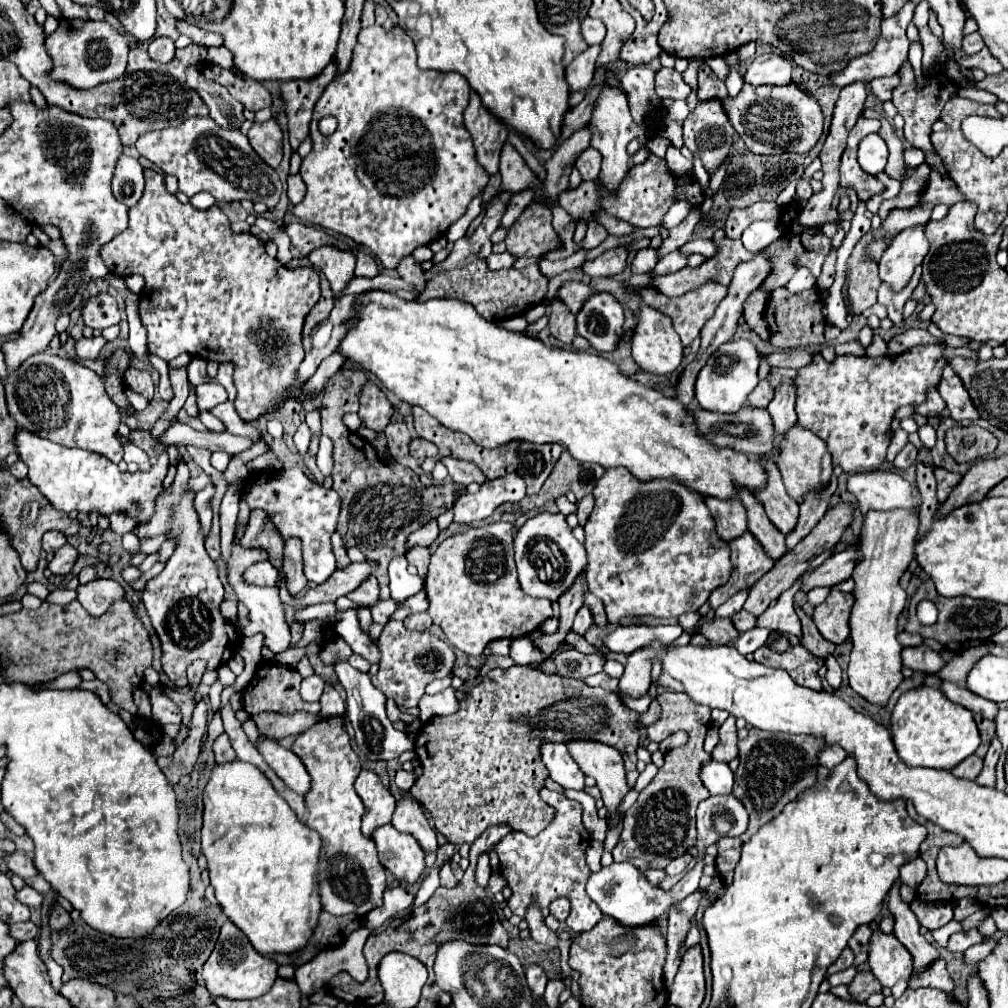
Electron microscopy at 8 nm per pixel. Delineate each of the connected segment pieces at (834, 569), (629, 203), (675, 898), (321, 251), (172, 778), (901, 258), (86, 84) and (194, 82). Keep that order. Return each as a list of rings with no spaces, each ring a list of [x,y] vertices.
[[[858,544],[846,546],[842,552],[836,552],[822,566],[804,576],[802,592],[808,592],[816,586],[834,586],[842,580],[848,580],[854,572],[854,566],[858,564],[858,556],[860,556]]]
[[[654,154],[648,156],[646,162],[634,166],[626,178],[620,182],[616,192],[610,192],[606,186],[598,184],[598,194],[600,194],[600,208],[616,216],[620,220],[626,220],[638,228],[648,228],[648,226],[658,226],[668,212],[668,208],[674,204],[674,194],[676,194],[676,180],[672,172],[666,166],[666,160],[656,158]]]
[[[700,859],[694,866],[694,870],[690,870],[676,886],[672,886],[670,890],[660,890],[660,888],[652,886],[648,880],[644,880],[644,876],[640,876],[640,870],[636,866],[632,866],[628,862],[622,862],[622,864],[614,862],[612,866],[602,868],[600,872],[596,872],[588,878],[586,892],[600,906],[602,914],[612,916],[616,922],[620,922],[624,926],[642,926],[642,924],[656,920],[664,912],[668,912],[676,902],[684,900],[688,894],[696,892],[699,889],[704,865]]]
[[[320,246],[308,254],[308,260],[314,264],[314,268],[324,272],[324,276],[328,278],[328,282],[336,294],[354,276],[356,260],[354,260],[352,250],[340,250],[334,246]]]
[[[200,700],[194,708],[192,728],[190,728],[190,734],[184,740],[184,744],[172,756],[158,758],[158,766],[172,786],[176,786],[182,776],[188,776],[194,770],[194,764],[200,754],[200,742],[206,732],[206,714],[208,714],[208,708],[206,708],[204,700]]]
[[[924,226],[906,228],[892,240],[878,260],[880,280],[888,284],[892,292],[900,292],[910,282],[914,268],[922,264],[926,252],[928,240],[924,236]]]
[[[60,20],[56,32],[44,38],[46,52],[52,60],[52,70],[48,72],[50,80],[72,86],[74,90],[92,90],[104,82],[120,78],[126,70],[128,58],[128,38],[122,36],[106,20]]]
[[[194,66],[186,68],[186,84],[200,94],[200,98],[210,108],[210,118],[220,128],[238,130],[246,122],[246,118],[242,114],[244,112],[244,104],[234,100],[224,86],[200,76],[200,72]]]

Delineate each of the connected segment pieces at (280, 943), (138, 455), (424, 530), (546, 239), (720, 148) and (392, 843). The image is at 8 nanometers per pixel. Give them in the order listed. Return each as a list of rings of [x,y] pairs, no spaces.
[[[230,760],[230,762],[224,762],[224,764],[216,764],[208,776],[208,782],[206,782],[206,788],[204,788],[204,794],[202,794],[202,800],[204,800],[204,826],[202,826],[202,852],[208,860],[208,872],[210,872],[210,884],[214,886],[216,890],[216,898],[220,902],[220,906],[224,908],[224,914],[248,936],[248,940],[252,942],[252,946],[264,954],[264,956],[272,956],[276,952],[294,952],[298,948],[302,948],[306,944],[306,940],[312,936],[312,930],[316,926],[316,920],[318,920],[318,914],[322,910],[322,904],[320,904],[320,898],[318,898],[318,872],[316,872],[316,860],[318,860],[318,854],[320,854],[320,836],[316,832],[312,832],[306,824],[302,824],[300,820],[296,820],[296,814],[292,812],[292,808],[288,808],[288,804],[282,800],[282,796],[274,790],[272,782],[266,780],[266,776],[254,766],[254,764],[248,764],[244,760]]]
[[[118,434],[118,438],[120,438],[120,442],[122,442],[122,446],[124,446],[124,460],[126,462],[138,462],[149,460],[147,454],[144,450],[140,450],[138,446],[134,446],[130,440],[126,440],[126,438],[122,438],[120,434]]]
[[[436,518],[434,520],[430,520],[428,524],[424,524],[424,526],[420,526],[416,532],[412,532],[410,536],[408,536],[408,542],[406,542],[406,550],[410,550],[412,546],[416,546],[416,544],[420,544],[420,546],[430,546],[434,540],[436,540],[436,536],[438,536],[438,522],[436,522]]]
[[[536,202],[528,204],[520,218],[510,226],[504,242],[506,250],[516,258],[540,256],[548,250],[554,250],[560,244],[560,238],[552,228],[550,208],[542,208]]]
[[[718,100],[698,102],[684,120],[684,146],[702,160],[706,172],[712,176],[716,168],[728,158],[734,142],[734,128]]]
[[[392,824],[376,828],[372,838],[378,846],[382,866],[390,870],[402,884],[414,886],[426,868],[424,852],[420,844],[416,844],[416,838],[396,832]]]

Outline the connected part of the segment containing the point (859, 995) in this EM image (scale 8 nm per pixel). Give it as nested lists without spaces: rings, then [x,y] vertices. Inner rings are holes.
[[[858,970],[854,980],[848,984],[852,1002],[864,1002],[870,994],[882,992],[882,984],[872,976],[870,970]]]

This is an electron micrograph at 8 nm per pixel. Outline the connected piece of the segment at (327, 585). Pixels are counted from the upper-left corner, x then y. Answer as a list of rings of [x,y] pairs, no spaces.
[[[352,562],[350,566],[336,570],[330,580],[326,580],[324,584],[310,588],[306,592],[306,596],[300,600],[302,606],[310,606],[310,604],[320,604],[320,602],[334,602],[340,596],[346,596],[348,592],[352,592],[354,588],[358,588],[376,568],[376,562]]]

